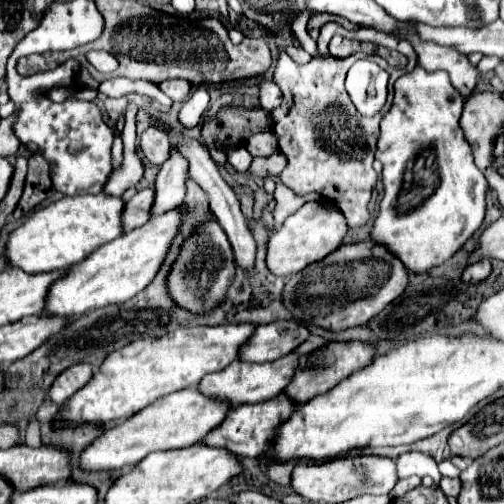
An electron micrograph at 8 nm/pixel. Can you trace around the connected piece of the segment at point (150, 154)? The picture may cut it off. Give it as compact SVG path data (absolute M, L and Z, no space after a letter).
M150 125L142 135L140 135L140 149L144 157L152 165L162 165L168 157L168 139L166 133L154 125Z

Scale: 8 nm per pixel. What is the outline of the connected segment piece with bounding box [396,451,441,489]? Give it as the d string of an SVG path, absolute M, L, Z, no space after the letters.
M410 451L410 453L400 455L396 459L396 465L398 465L398 477L410 477L410 475L434 477L435 480L437 479L435 482L439 489L441 475L438 473L438 467L436 467L436 461L432 455L420 453L420 451Z

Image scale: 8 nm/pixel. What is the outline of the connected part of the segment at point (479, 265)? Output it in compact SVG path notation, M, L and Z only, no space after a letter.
M480 259L476 263L470 263L464 273L462 273L462 279L466 283L478 283L478 281L484 281L486 277L490 275L490 261L488 259Z

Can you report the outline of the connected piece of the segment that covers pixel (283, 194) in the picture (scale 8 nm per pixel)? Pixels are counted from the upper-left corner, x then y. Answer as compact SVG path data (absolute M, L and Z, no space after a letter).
M271 176L276 182L274 199L277 202L273 211L274 219L276 219L275 228L279 228L285 219L292 213L296 212L304 203L314 201L321 197L319 193L312 192L304 196L294 195L295 193L281 182L279 177Z

